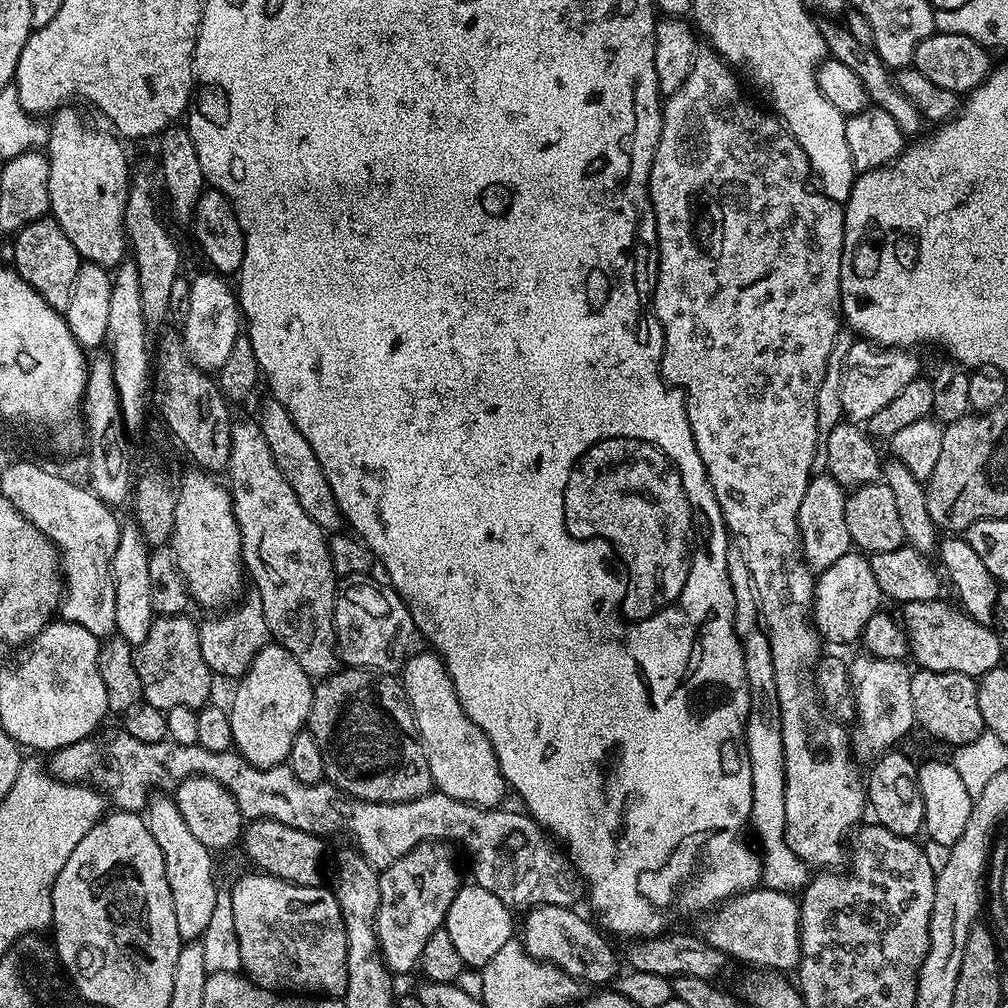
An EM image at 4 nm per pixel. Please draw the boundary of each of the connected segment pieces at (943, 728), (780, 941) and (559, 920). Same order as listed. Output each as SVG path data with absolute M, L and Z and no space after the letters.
M912 672L910 699L914 702L916 723L936 740L945 740L951 746L974 742L986 730L982 710L978 710L977 681L966 674L953 672Z
M757 886L723 901L708 918L708 925L702 929L704 939L710 946L725 952L733 961L741 960L744 964L757 964L760 970L775 970L780 974L791 973L791 968L793 971L799 965L800 906L795 895Z
M543 904L537 908L529 908L523 913L524 929L519 929L518 936L523 949L538 961L547 961L561 968L573 979L585 985L608 986L617 979L616 971L620 968L620 960L612 949L607 935L591 919L576 913L575 907L550 906Z

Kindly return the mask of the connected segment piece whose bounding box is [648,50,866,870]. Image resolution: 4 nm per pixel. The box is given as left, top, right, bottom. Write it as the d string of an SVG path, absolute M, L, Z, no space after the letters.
M711 50L701 51L690 70L690 78L686 78L680 89L667 97L662 104L664 121L654 154L652 173L648 179L648 197L652 200L656 219L656 251L660 253L660 263L656 266L656 286L652 293L652 310L656 313L660 329L664 331L664 353L660 359L660 374L671 387L683 393L684 409L688 415L692 437L706 466L708 481L716 495L720 513L724 516L724 525L734 537L735 547L750 570L752 588L756 591L756 608L760 611L760 626L770 642L770 658L774 658L774 686L778 686L784 750L784 837L790 850L794 850L794 854L798 854L798 858L802 858L802 862L807 864L809 869L836 870L843 865L840 863L843 860L845 863L846 860L846 837L865 819L866 780L862 772L856 769L858 760L852 751L849 729L829 715L820 703L820 691L816 689L814 673L822 655L820 633L816 631L816 625L812 622L816 576L808 567L808 561L804 559L798 526L798 508L802 506L806 486L814 475L814 458L818 455L818 445L822 440L822 434L818 430L816 409L818 386L822 386L834 338L842 331L840 271L844 253L844 209L838 202L826 198L823 192L813 187L810 183L813 179L812 167L808 165L802 146L798 146L798 142L788 133L788 129L771 111L763 107L755 108L744 97L744 92L736 79L737 73L721 56L717 56Z

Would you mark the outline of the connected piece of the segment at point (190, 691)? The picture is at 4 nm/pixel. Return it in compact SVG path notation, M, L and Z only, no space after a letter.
M188 614L156 616L146 640L134 648L134 666L142 682L143 703L163 710L174 706L190 706L199 710L209 703L214 674L206 666L206 658L202 658L202 646L198 646L197 621L192 621L190 617Z

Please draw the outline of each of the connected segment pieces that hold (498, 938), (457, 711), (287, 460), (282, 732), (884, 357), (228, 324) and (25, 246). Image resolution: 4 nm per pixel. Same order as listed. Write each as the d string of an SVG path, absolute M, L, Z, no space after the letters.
M468 882L456 891L454 902L450 902L450 910L444 919L443 928L454 941L454 947L458 949L462 962L469 969L480 970L508 940L513 939L512 915L513 909L498 898L494 898L490 890L482 890L482 886Z
M431 650L423 651L413 651L405 659L402 683L412 716L416 719L420 743L428 753L435 791L467 804L475 804L477 808L496 808L506 793L506 785L494 746L490 746L490 738L486 738L486 734L468 717L466 710L462 710L454 682L440 657Z
M274 398L267 399L260 404L258 423L262 430L262 438L266 438L266 446L270 446L274 466L278 466L278 470L282 470L282 478L286 478L286 482L292 487L304 512L326 532L337 531L339 524L342 524L340 508L333 497L332 488L326 482L326 474L314 454L314 450L310 450L310 442L306 442L306 438L302 438L298 426L294 426L294 418L290 418L286 406L282 406L282 402L278 402Z
M269 642L254 658L254 662L248 667L247 672L239 677L236 693L232 696L232 704L228 708L230 718L230 730L234 734L232 743L235 751L259 768L273 768L285 763L290 754L290 745L298 733L305 731L310 714L310 702L312 701L312 690L314 680L309 677L293 654L283 648L282 645Z
M863 338L850 346L842 366L842 410L844 416L852 422L867 422L883 410L905 386L910 386L921 375L920 360L915 351L906 348L882 348Z
M215 270L201 276L193 275L190 286L190 311L182 322L184 352L192 365L202 372L219 373L222 362L230 355L234 342L242 334L242 313L237 293L227 284L225 277Z
M51 218L30 222L21 232L15 233L11 263L16 273L43 298L51 308L62 310L70 302L70 290L74 290L74 278L78 278L81 258L74 250L74 242L62 234L62 226Z

